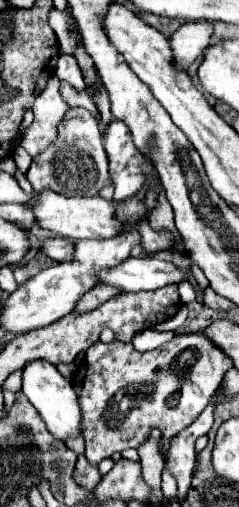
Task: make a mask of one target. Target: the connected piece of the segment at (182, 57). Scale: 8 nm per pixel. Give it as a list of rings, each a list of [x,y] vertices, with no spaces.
[[[187,21],[171,37],[173,65],[179,71],[187,71],[189,65],[203,53],[213,39],[213,23],[209,21]]]

